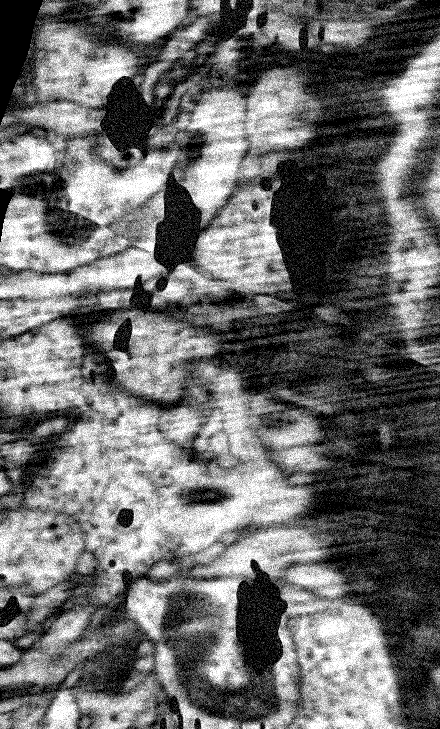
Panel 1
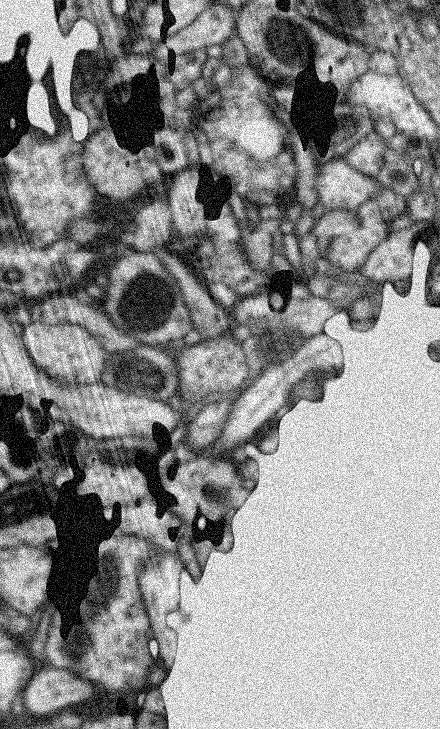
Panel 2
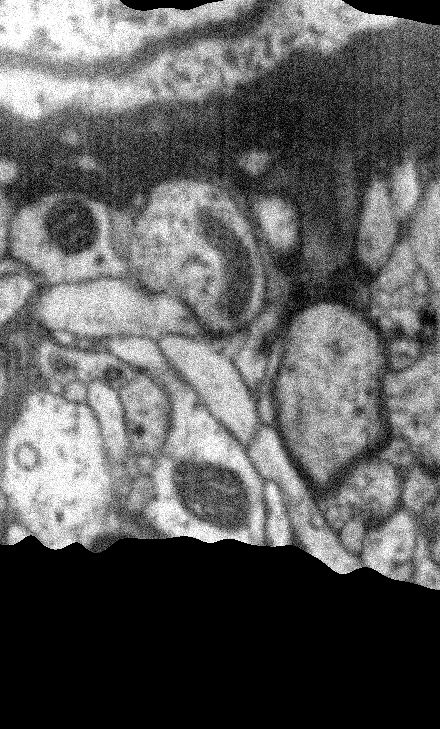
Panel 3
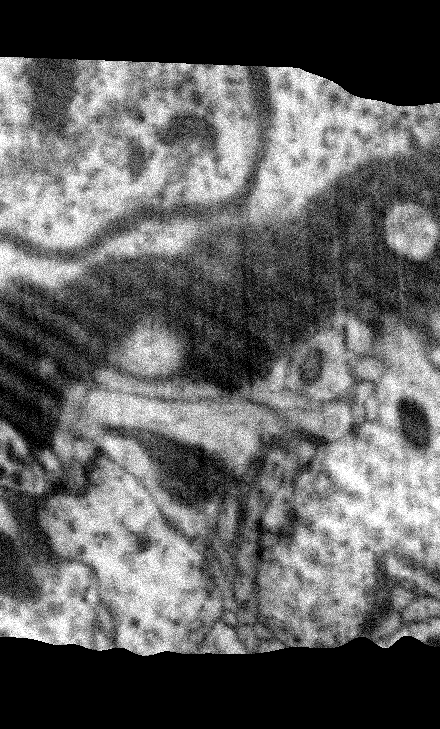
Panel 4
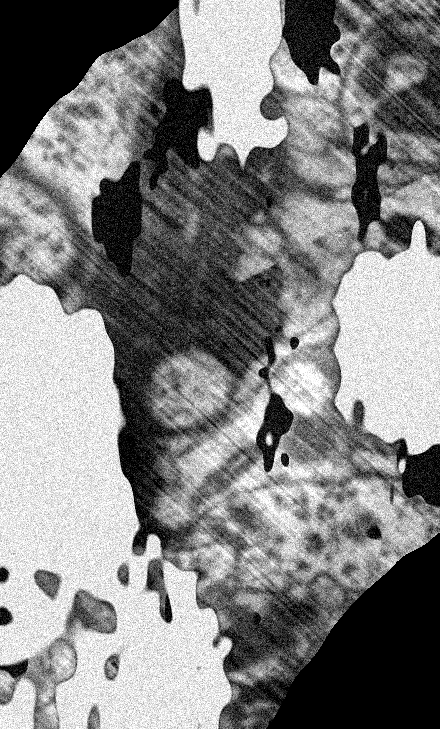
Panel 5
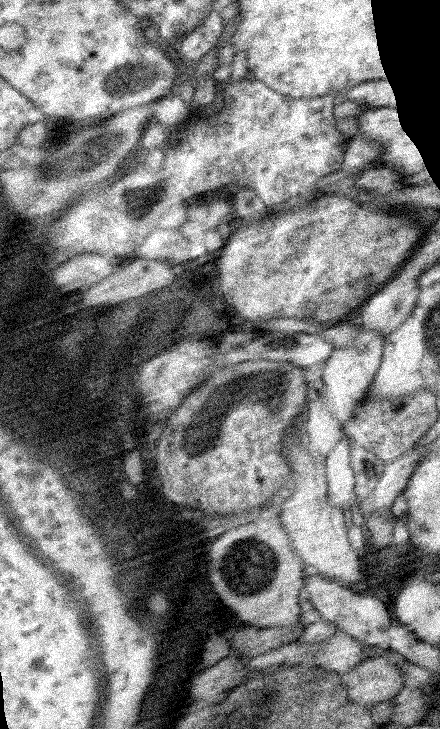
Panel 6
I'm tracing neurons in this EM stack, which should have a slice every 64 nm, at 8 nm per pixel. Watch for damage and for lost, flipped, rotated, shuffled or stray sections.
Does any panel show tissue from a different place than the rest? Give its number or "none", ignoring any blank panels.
2

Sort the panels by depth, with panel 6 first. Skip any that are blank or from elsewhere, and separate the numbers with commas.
6, 3, 1, 5, 4

